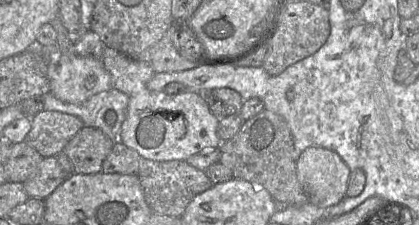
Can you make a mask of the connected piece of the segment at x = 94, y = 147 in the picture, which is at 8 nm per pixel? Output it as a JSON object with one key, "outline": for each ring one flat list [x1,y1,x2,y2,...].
{"outline":[[84,126,64,148,76,174,101,172,103,161,111,152,115,142,98,128]]}

